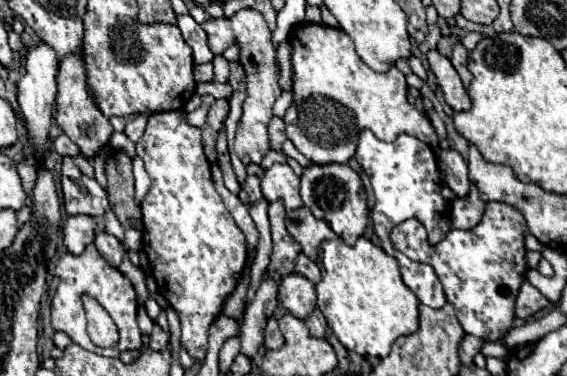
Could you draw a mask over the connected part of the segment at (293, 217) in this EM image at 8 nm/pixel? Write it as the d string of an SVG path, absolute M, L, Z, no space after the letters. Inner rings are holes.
M307 207L289 211L285 225L287 225L287 231L291 233L291 237L301 245L303 253L307 257L311 257L311 261L317 261L321 243L335 237L331 227L325 225L325 221L315 219Z

